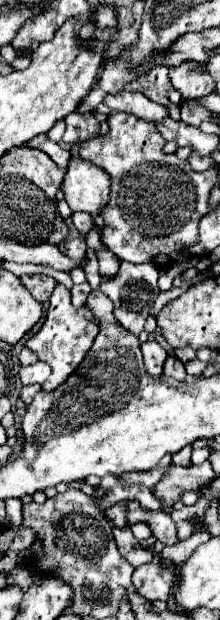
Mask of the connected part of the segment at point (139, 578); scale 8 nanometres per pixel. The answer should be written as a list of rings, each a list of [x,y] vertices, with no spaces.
[[[156,554],[150,564],[144,564],[134,570],[132,582],[134,586],[138,586],[138,592],[142,596],[150,598],[150,602],[156,602],[156,600],[168,600],[174,576],[176,576],[176,566],[166,564]]]

